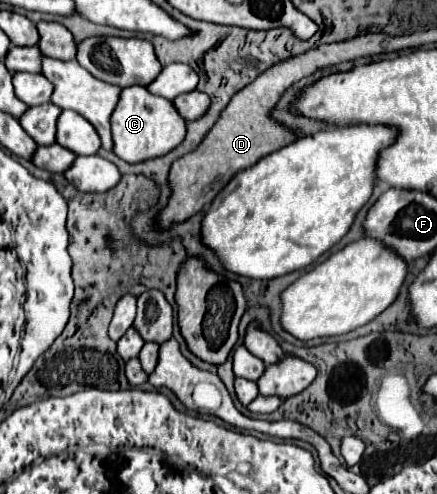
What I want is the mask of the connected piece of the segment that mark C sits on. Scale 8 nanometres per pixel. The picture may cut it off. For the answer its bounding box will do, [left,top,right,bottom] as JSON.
[112,86,186,164]

